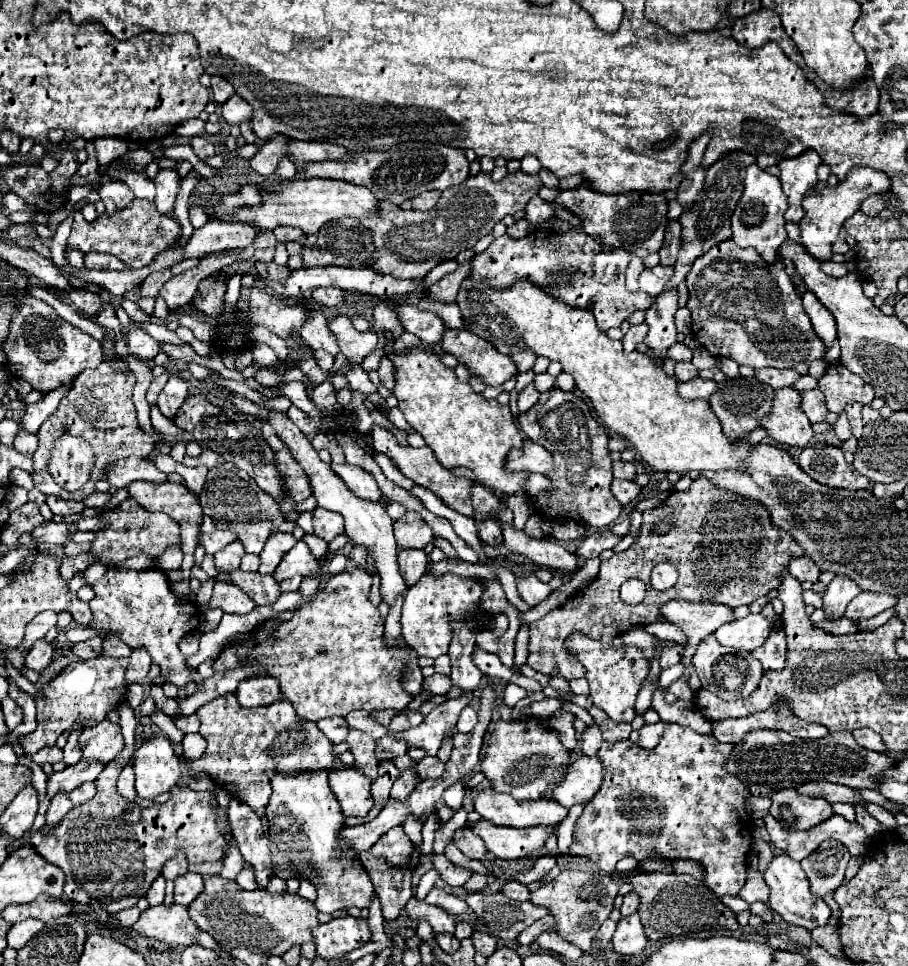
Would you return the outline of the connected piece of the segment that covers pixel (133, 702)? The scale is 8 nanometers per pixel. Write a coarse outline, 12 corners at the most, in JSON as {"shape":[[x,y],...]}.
{"shape":[[129,684],[126,700],[138,710],[144,701],[140,684]]}

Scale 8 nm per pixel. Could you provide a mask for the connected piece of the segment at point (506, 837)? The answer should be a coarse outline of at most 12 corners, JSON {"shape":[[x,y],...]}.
{"shape":[[470,824],[486,850],[502,860],[528,858],[552,828]]}

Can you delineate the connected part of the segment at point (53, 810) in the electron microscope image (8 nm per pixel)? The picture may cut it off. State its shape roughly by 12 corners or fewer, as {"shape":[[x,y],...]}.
{"shape":[[58,792],[46,814],[46,824],[60,822],[74,804]]}

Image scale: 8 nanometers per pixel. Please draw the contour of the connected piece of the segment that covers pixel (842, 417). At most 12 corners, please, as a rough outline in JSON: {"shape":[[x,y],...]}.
{"shape":[[846,412],[838,414],[834,434],[842,442],[852,436]]}

